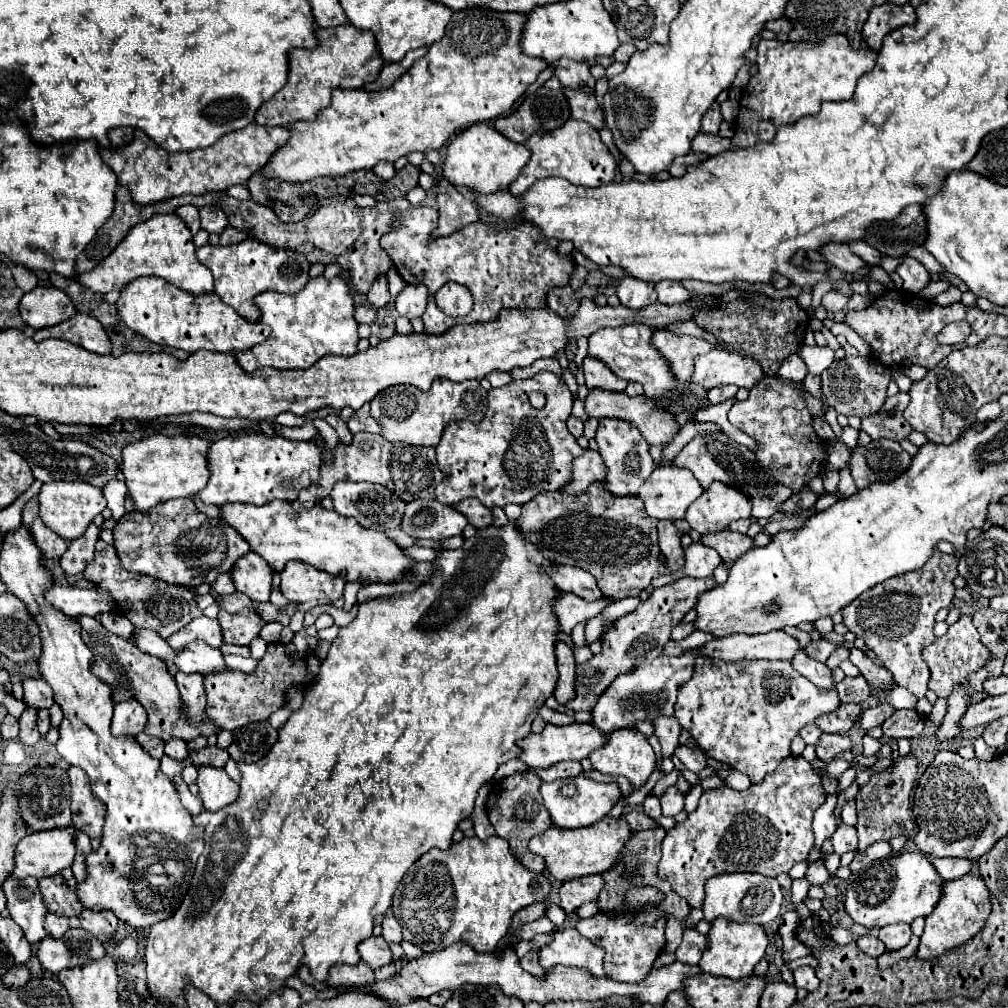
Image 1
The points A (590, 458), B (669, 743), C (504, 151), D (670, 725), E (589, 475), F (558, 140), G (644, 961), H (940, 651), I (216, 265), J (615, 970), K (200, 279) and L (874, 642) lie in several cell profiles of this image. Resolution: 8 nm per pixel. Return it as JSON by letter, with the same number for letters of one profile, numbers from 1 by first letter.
{"A":1,"B":2,"C":3,"D":2,"E":1,"F":4,"G":5,"H":6,"I":7,"J":5,"K":8,"L":9}

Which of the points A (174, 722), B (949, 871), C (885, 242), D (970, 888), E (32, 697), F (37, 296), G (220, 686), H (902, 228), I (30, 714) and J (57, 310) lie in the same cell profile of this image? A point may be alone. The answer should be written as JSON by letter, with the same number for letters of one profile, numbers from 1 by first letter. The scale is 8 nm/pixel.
{"A":1,"B":2,"C":3,"D":4,"E":5,"F":6,"G":7,"H":3,"I":8,"J":6}

